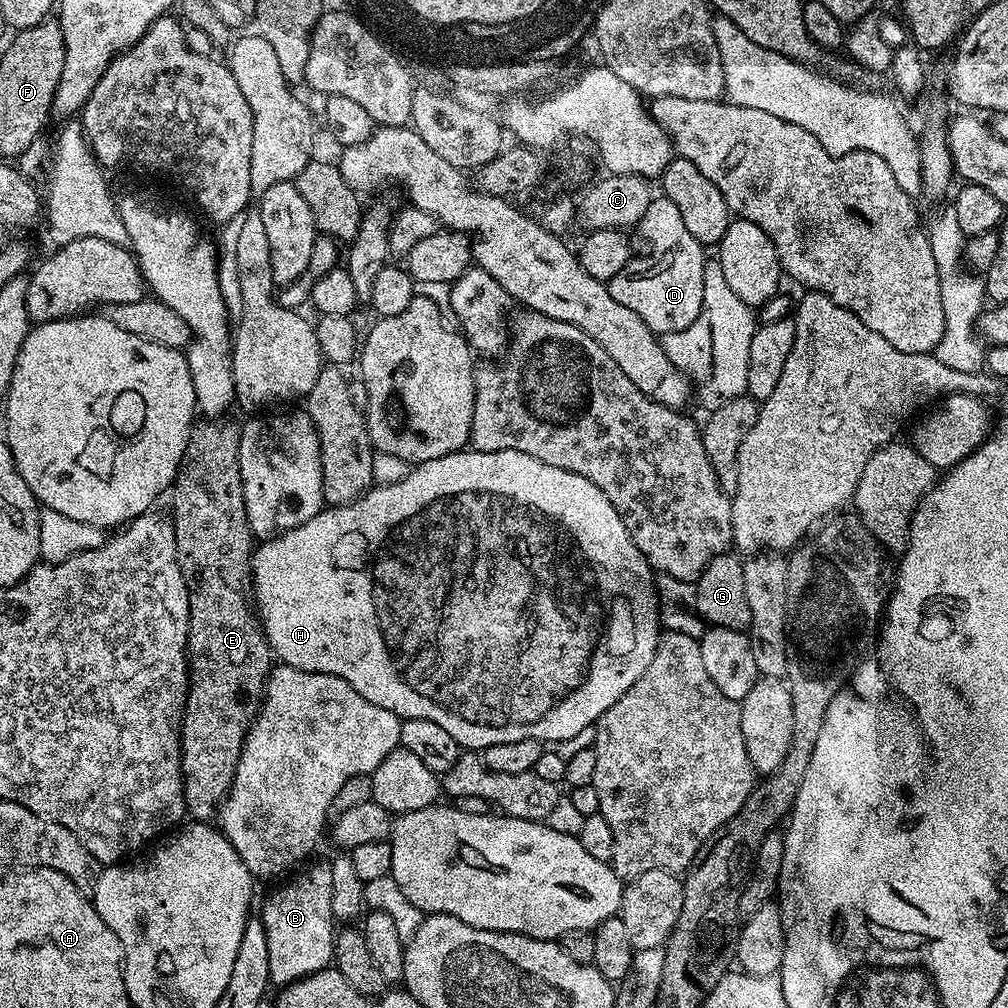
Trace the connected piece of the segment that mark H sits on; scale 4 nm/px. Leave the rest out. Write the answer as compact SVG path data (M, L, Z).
M461 450L461 451L459 451L459 452L452 452L452 453L451 453L451 454L449 454L449 455L448 455L448 456L443 456L443 457L442 457L442 458L434 458L434 459L433 459L433 460L431 460L431 461L430 461L430 462L426 462L426 463L425 463L425 464L418 464L418 465L415 465L415 467L413 467L413 468L412 468L412 469L411 469L411 470L410 470L410 471L409 471L409 472L408 472L408 473L407 473L407 474L406 474L406 478L402 478L402 482L394 482L394 483L393 483L393 484L376 484L376 485L375 485L375 486L373 486L373 487L371 487L371 488L369 488L369 489L368 489L368 491L367 491L367 492L365 492L365 493L364 493L364 495L362 495L362 496L360 496L360 497L358 497L358 498L357 498L357 499L356 499L356 500L355 500L355 501L354 501L354 502L350 502L350 503L349 503L349 504L338 504L338 505L335 505L335 506L328 506L328 507L325 507L325 508L324 508L324 509L323 509L323 510L322 510L322 511L321 511L321 512L320 512L320 513L318 513L318 514L317 514L317 515L316 515L316 516L315 516L315 517L314 517L314 518L310 518L310 522L302 522L302 526L298 526L298 527L297 527L297 528L291 528L291 529L290 529L290 530L286 530L286 531L285 531L285 532L282 532L282 533L280 533L280 535L278 535L278 536L273 536L273 537L271 537L271 538L268 538L268 539L265 539L265 540L264 540L264 541L263 541L263 543L261 543L261 544L264 544L264 545L262 545L262 546L261 546L261 548L260 548L260 545L259 545L259 547L257 547L257 548L256 548L256 549L255 549L255 551L253 551L253 554L252 554L252 588L253 588L253 589L254 589L254 611L255 611L255 613L256 613L256 615L257 615L257 617L258 617L258 619L259 619L259 621L260 621L260 626L261 626L261 628L263 628L263 629L264 629L264 637L266 637L266 638L267 638L267 639L268 639L268 645L270 645L270 646L271 646L271 648L272 648L272 654L273 654L273 657L275 657L275 659L276 659L276 660L277 660L277 661L279 661L279 663L281 663L281 664L289 664L289 665L290 665L290 666L294 666L294 667L295 667L295 668L297 668L297 669L298 669L298 670L306 670L306 671L307 671L307 672L317 672L317 673L318 673L318 674L330 674L330 675L331 675L331 676L337 676L337 677L338 677L338 678L342 678L342 679L343 679L343 680L345 680L345 682L346 682L346 683L348 683L348 684L349 684L349 685L350 685L350 686L354 686L354 690L358 690L358 694L362 694L362 698L366 698L366 702L374 702L374 706L382 706L382 710L390 710L390 711L391 711L391 712L393 712L393 714L394 714L394 715L395 715L395 716L399 716L399 717L401 717L401 718L403 718L403 719L405 719L405 720L409 720L409 719L410 719L410 718L426 718L426 722L434 722L434 723L435 723L435 724L436 724L436 725L437 725L437 726L442 726L442 730L447 730L447 732L448 732L448 733L450 733L450 738L454 738L454 742L458 742L458 743L459 743L459 744L460 744L460 746L461 746L461 749L464 749L464 750L483 750L483 749L485 749L485 748L488 748L488 747L490 747L490 745L491 745L491 744L497 744L497 743L498 743L498 742L520 742L520 741L521 741L521 740L522 740L522 738L530 738L530 739L531 739L531 740L539 740L539 741L541 741L541 742L549 742L549 741L548 741L548 740L572 740L572 739L574 739L574 738L575 738L575 736L580 736L580 735L582 735L582 734L583 734L583 732L584 732L584 731L586 731L586 730L587 730L587 728L588 728L588 731L589 731L589 729L591 729L591 728L592 728L592 727L593 727L593 725L595 725L595 723L596 723L596 721L597 721L597 720L599 720L599 718L600 718L600 716L601 716L601 715L602 715L602 714L606 714L606 710L610 710L610 706L614 706L614 702L618 702L618 698L622 698L622 694L626 694L626 690L630 690L630 686L634 686L634 682L638 682L638 678L642 678L642 674L646 674L646 666L650 666L650 658L654 658L654 650L655 650L655 649L656 649L656 643L658 643L658 642L659 642L659 641L660 641L660 637L661 637L661 635L662 635L662 625L661 625L661 622L660 622L660 614L659 614L659 611L658 611L658 609L657 609L657 606L656 606L656 585L655 585L655 583L654 583L654 573L653 573L653 570L652 570L652 567L651 567L651 566L649 566L649 565L648 565L648 563L647 563L647 562L646 562L646 558L645 558L645 557L644 557L644 555L642 555L642 554L641 554L641 552L640 552L640 551L639 551L639 550L638 550L638 546L634 546L634 538L630 538L630 534L629 534L629 533L628 533L628 531L627 531L627 530L626 530L626 526L625 526L625 525L624 525L624 523L623 523L623 522L622 522L622 518L621 518L621 517L620 517L620 515L619 515L619 514L618 514L618 510L614 510L614 506L610 506L610 498L606 498L606 494L602 494L602 490L598 490L598 486L594 486L594 482L590 482L590 478L582 478L582 474L574 474L574 473L573 473L573 472L571 472L571 471L570 471L570 470L558 470L558 466L546 466L546 462L538 462L538 458L530 458L530 454L522 454L522 453L521 453L521 452L515 452L515 451L514 451L514 450L506 450L506 451L505 451L505 452L474 452L474 451L471 451L471 450Z

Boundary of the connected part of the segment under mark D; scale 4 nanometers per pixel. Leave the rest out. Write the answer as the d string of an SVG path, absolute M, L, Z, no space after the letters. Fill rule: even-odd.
M663 194L657 195L650 202L650 206L646 206L646 214L642 214L638 225L639 232L641 238L648 243L648 253L645 256L633 255L632 259L626 262L626 266L622 266L622 270L618 270L618 274L614 274L614 278L607 281L610 298L614 298L614 302L620 303L621 306L634 310L634 314L638 314L638 318L646 322L651 332L663 334L686 330L686 326L690 326L690 322L698 318L698 310L702 310L704 265L706 263L705 245L700 244L698 238L690 234L690 230L686 230L678 206L674 206L674 202L667 200Z

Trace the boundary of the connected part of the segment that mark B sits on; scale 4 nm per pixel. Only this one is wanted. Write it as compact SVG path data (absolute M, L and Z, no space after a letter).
M325 860L302 872L297 871L296 876L267 898L262 908L260 919L266 930L273 985L287 986L310 973L320 972L329 967L335 957L336 919L332 910L331 868L331 863Z

